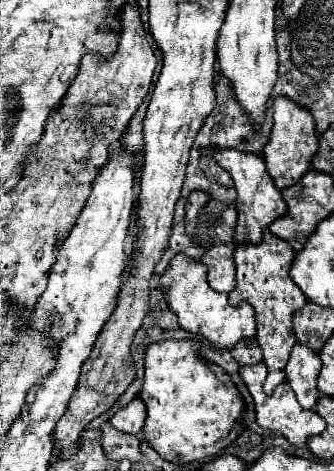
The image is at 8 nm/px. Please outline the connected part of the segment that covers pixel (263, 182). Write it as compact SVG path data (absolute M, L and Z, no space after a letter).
M212 148L214 160L232 176L234 188L236 188L236 210L238 210L238 222L236 222L236 242L260 242L262 230L272 224L276 218L286 214L286 202L282 200L280 190L274 186L274 180L266 172L264 160L250 152L240 152L234 148Z

